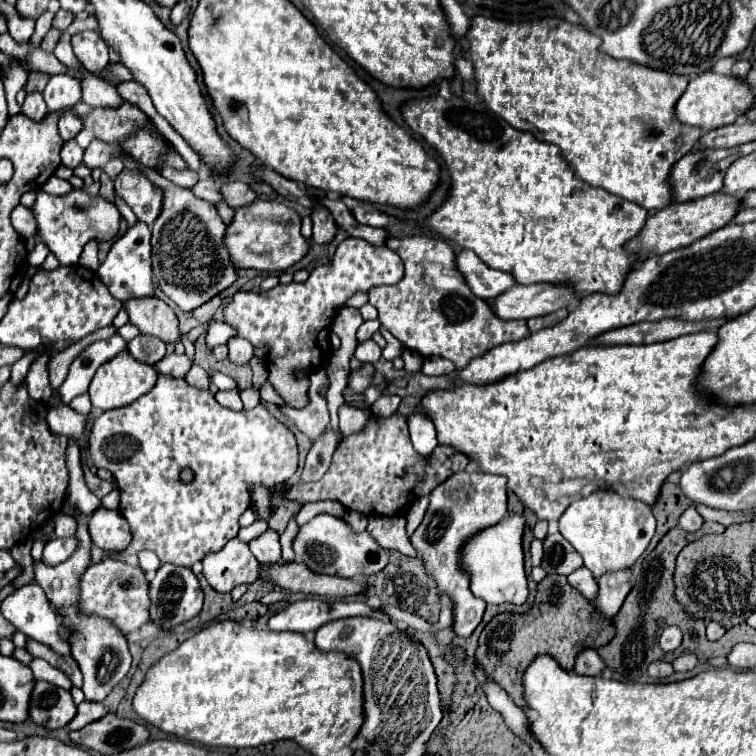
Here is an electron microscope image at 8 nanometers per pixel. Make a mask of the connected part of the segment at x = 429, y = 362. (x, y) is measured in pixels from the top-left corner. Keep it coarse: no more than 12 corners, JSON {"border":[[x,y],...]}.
{"border":[[426,358],[421,372],[428,376],[452,374],[446,358]]}

